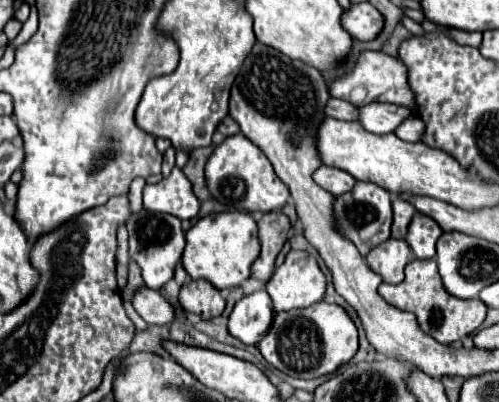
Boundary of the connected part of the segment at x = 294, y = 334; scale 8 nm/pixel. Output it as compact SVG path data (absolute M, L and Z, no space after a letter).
M321 300L309 308L275 314L269 332L263 336L257 348L269 364L287 376L319 378L335 372L355 356L359 348L359 334L345 308Z

